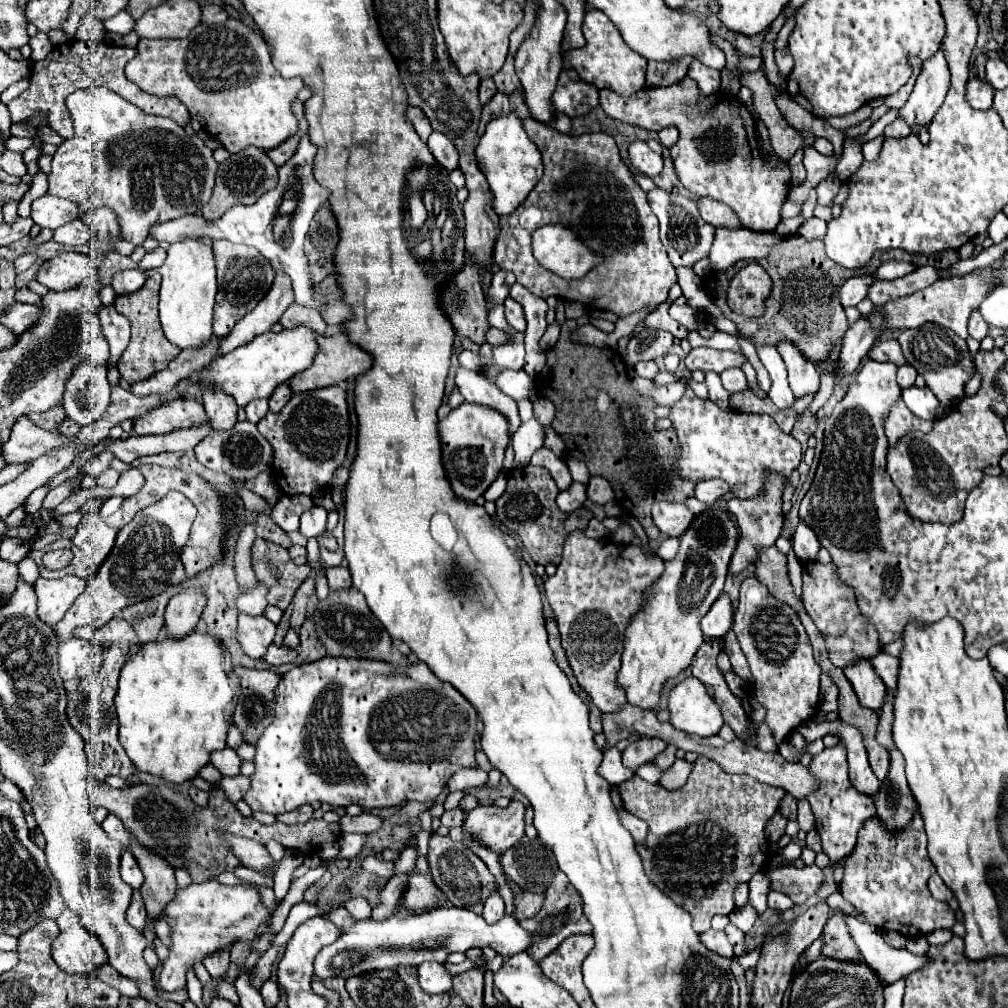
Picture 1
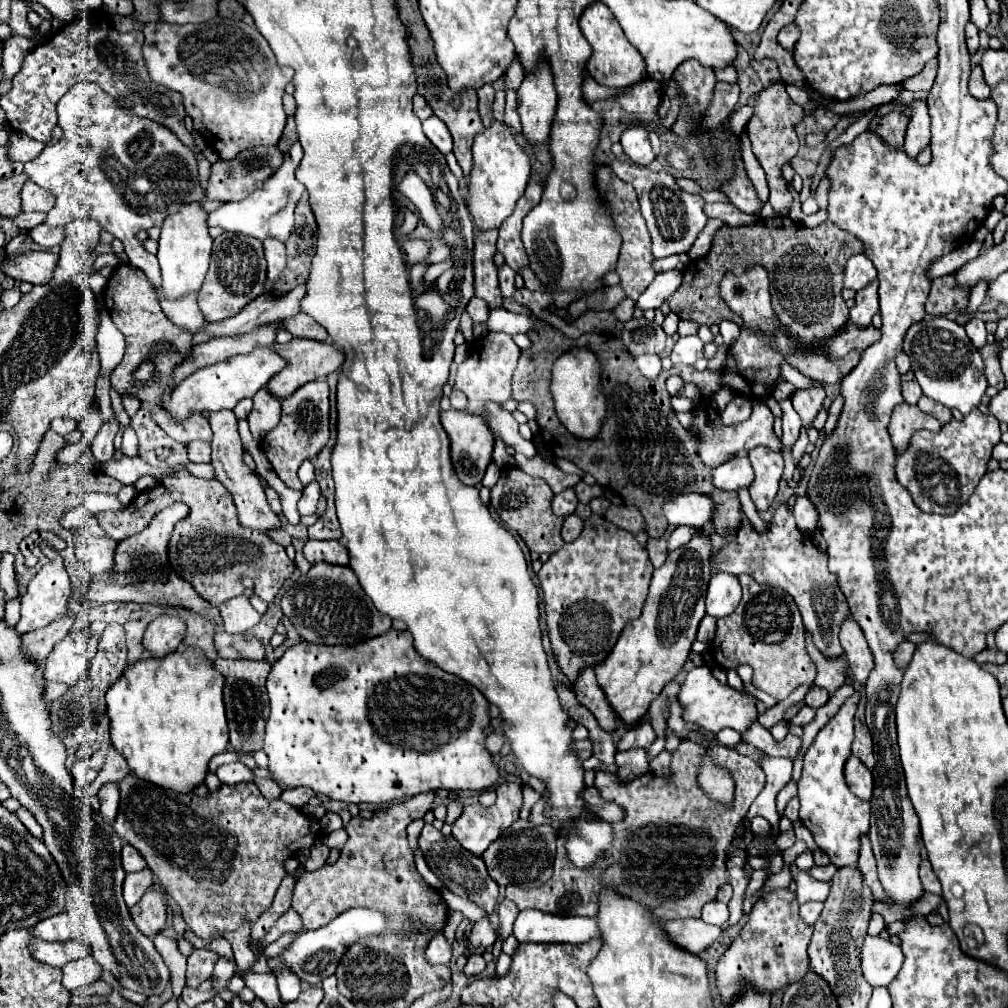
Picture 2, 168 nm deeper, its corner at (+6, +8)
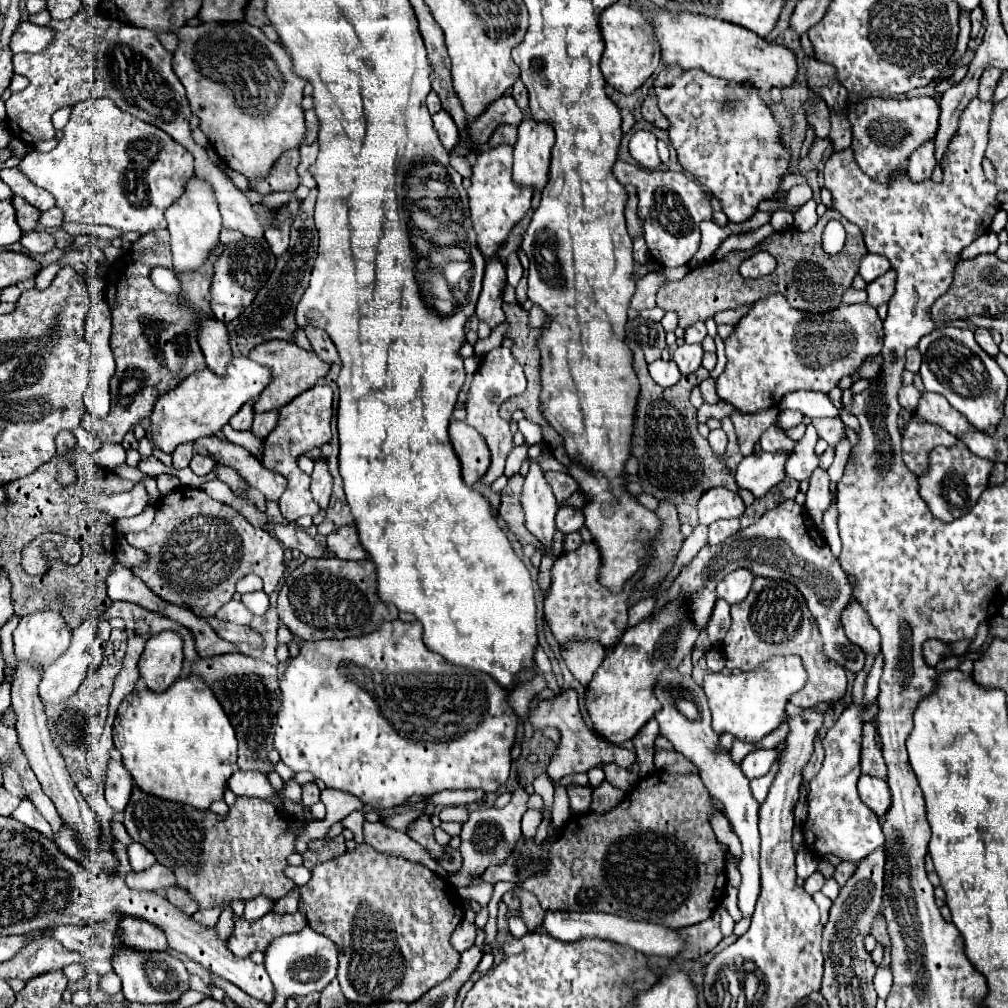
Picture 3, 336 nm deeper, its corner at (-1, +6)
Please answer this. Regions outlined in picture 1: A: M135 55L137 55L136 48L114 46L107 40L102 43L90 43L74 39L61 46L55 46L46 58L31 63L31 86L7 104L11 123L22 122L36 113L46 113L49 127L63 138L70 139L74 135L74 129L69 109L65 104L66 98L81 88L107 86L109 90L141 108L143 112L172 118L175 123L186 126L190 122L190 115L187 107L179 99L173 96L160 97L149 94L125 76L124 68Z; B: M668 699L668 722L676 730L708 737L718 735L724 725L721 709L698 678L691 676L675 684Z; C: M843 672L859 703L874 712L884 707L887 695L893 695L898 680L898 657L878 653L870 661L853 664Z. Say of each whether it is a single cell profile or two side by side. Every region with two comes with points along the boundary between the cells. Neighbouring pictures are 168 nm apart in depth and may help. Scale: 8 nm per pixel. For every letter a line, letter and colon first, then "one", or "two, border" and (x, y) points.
A: one
B: one
C: two, border (870, 661), (869, 664), (880, 678), (888, 694)

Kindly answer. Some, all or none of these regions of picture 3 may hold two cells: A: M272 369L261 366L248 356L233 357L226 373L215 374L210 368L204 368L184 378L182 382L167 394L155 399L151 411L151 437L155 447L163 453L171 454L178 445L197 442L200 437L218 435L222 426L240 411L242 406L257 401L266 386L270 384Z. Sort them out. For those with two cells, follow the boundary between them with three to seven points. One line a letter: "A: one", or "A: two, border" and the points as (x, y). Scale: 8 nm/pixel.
A: one

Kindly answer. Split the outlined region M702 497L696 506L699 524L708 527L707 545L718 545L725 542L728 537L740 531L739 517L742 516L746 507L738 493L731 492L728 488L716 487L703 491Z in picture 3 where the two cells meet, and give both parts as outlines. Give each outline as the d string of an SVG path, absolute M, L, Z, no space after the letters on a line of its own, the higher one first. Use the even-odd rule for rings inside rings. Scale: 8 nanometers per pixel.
M716 487L703 491L702 497L696 506L699 524L708 527L718 520L730 520L742 516L746 507L738 493L728 488Z
M739 518L718 520L708 525L707 545L718 545L725 542L728 537L740 531Z

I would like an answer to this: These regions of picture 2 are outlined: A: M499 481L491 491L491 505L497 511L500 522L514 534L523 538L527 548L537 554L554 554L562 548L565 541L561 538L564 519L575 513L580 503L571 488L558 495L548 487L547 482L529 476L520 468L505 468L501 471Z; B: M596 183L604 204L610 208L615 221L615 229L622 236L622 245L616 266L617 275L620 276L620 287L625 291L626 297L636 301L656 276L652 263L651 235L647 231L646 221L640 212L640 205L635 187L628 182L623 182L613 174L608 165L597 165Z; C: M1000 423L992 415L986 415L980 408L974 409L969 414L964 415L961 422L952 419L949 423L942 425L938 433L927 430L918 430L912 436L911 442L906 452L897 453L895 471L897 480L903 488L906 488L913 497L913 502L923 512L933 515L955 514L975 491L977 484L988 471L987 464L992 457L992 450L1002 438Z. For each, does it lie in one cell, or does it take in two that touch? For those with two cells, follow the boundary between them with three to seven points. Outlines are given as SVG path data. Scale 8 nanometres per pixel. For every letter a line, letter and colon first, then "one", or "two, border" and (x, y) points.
A: two, border (554, 495), (551, 498), (551, 510), (563, 519)
B: one
C: one

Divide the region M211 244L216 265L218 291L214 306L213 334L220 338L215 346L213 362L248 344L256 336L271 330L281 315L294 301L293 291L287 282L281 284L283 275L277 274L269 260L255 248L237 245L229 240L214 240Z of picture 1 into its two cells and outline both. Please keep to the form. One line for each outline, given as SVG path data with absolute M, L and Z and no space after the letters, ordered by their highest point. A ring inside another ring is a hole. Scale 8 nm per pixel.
M214 240L211 244L212 254L216 265L216 281L218 291L216 294L216 304L214 306L213 334L217 338L227 336L238 320L242 316L249 314L265 299L269 289L273 287L275 276L277 275L269 260L255 248L237 245L229 240Z
M277 274L273 287L265 295L265 299L260 300L252 312L242 316L231 332L218 341L213 362L236 351L243 344L248 344L252 339L256 339L256 336L271 330L276 322L279 323L285 309L294 301L293 291L287 282L281 284L281 279L284 280L283 275Z

